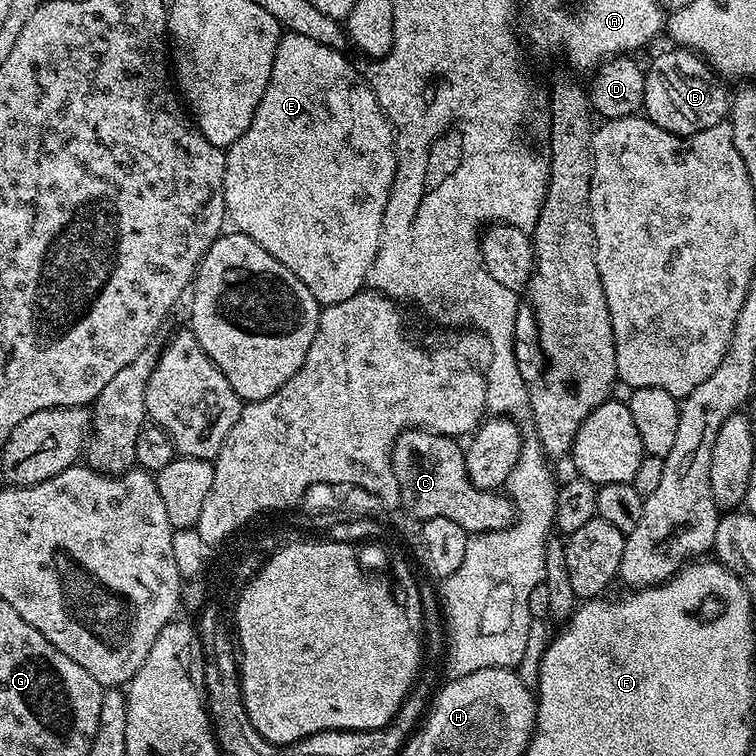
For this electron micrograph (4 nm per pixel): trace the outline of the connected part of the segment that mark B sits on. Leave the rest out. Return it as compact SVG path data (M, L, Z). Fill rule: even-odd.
M679 46L669 49L658 53L644 68L643 115L654 126L662 126L662 130L675 136L693 136L725 123L730 116L730 92L720 85L721 77L697 52Z

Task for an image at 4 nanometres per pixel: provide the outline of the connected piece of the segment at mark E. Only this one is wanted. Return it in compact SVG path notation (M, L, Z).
M285 31L278 42L278 50L274 58L274 66L270 70L270 82L266 82L266 90L262 94L262 102L258 102L258 110L254 110L254 118L250 118L250 126L238 142L234 142L226 150L226 178L224 179L224 210L231 227L246 238L258 242L266 254L278 258L286 270L290 270L314 294L314 298L322 306L346 302L346 298L354 298L367 285L368 271L378 254L380 235L382 234L382 218L386 214L386 202L390 198L392 183L396 177L396 138L394 129L387 114L380 108L374 90L367 79L344 57L339 48L322 46L322 42L314 42L314 38L306 38L302 34Z

